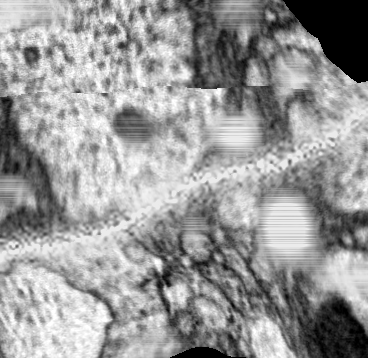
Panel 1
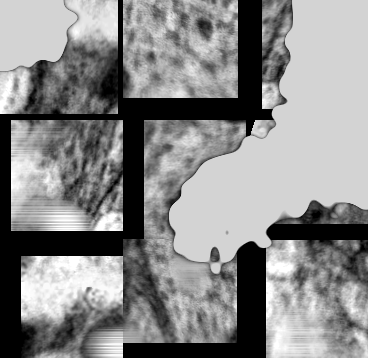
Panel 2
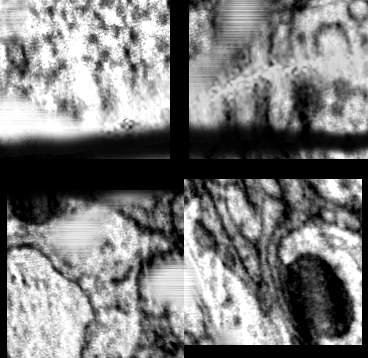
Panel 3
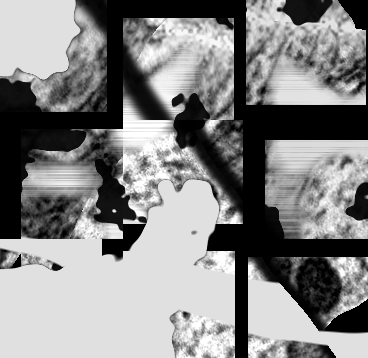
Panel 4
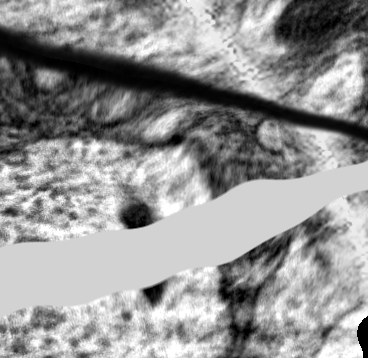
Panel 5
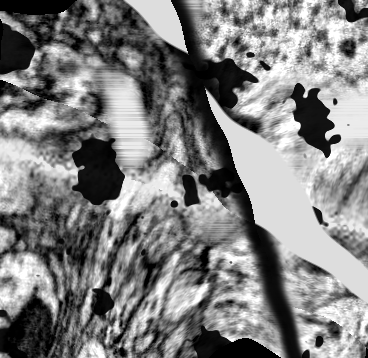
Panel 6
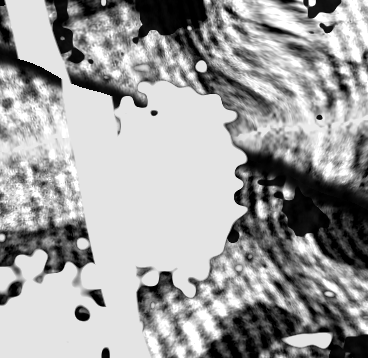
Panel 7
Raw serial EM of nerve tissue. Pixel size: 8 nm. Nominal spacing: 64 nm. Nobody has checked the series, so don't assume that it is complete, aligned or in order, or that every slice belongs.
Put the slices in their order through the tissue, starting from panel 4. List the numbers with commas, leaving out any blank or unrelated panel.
4, 2, 6, 1, 5, 3, 7

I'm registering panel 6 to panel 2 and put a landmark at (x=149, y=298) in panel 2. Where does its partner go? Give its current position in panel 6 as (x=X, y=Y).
(x=182, y=116)

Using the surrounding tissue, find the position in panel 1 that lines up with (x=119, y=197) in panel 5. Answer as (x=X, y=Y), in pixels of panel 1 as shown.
(x=153, y=116)

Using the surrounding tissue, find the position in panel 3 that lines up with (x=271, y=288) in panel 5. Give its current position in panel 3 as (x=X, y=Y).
(x=120, y=217)

